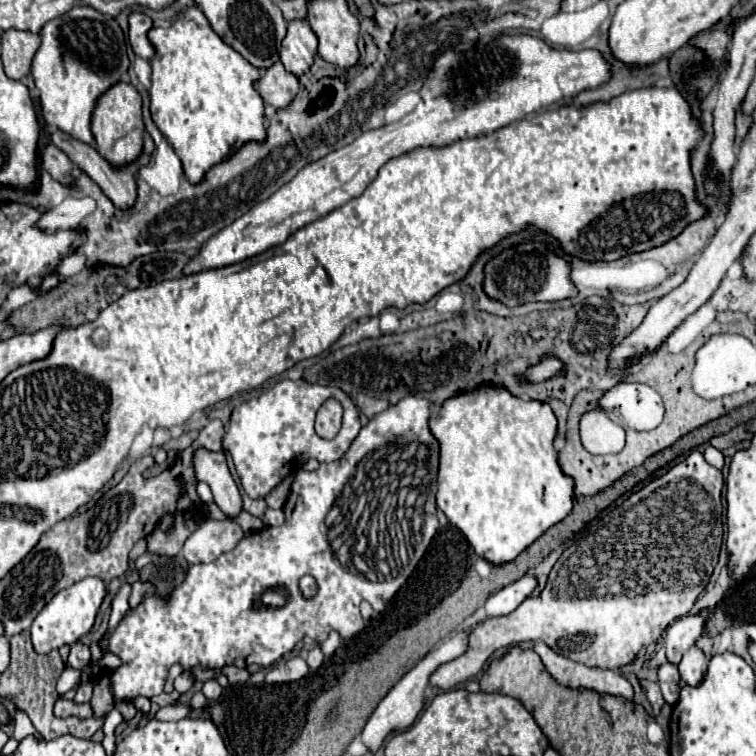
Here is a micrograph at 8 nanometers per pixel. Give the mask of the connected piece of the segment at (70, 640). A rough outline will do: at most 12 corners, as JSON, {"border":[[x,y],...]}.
{"border":[[86,577],[32,621],[36,653],[86,635],[108,593]]}

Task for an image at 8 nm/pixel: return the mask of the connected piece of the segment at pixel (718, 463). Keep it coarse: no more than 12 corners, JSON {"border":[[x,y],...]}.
{"border":[[712,445],[706,447],[704,459],[712,467],[724,467],[724,455]]}

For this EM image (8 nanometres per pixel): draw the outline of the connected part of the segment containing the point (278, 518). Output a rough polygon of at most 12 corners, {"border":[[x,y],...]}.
{"border":[[266,509],[264,523],[268,527],[282,525],[282,509]]}

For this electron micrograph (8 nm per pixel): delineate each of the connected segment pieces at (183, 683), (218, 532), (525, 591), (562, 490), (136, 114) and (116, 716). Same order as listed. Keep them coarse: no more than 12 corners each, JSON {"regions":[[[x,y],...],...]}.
{"regions":[[[183,672],[174,681],[174,689],[180,694],[188,691],[194,678]],[[202,519],[184,543],[188,563],[212,563],[242,537],[230,519]],[[532,573],[494,593],[484,609],[510,615],[538,587]],[[482,383],[448,397],[438,507],[508,563],[572,511],[556,417]],[[120,81],[98,97],[92,135],[110,163],[142,151],[142,99]],[[112,709],[104,717],[106,741],[114,741],[114,729],[122,723],[122,715]]]}

